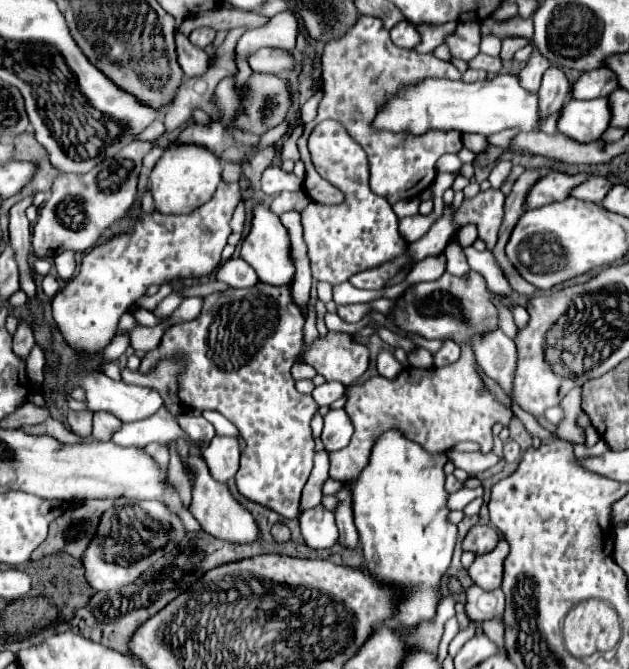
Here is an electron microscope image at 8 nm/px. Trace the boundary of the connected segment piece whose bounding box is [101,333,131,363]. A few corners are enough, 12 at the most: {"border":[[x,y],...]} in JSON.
{"border":[[127,333],[115,335],[101,363],[111,363],[131,347]]}

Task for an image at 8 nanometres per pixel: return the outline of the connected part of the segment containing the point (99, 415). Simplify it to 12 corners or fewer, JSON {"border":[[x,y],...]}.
{"border":[[93,413],[93,437],[111,441],[121,421],[111,413]]}

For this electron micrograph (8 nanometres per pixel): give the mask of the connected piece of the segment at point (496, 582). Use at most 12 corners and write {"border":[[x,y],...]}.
{"border":[[507,541],[469,567],[475,585],[495,591],[503,581]]}

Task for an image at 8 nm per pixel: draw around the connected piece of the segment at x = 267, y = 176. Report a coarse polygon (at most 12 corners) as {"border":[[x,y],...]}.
{"border":[[271,165],[261,179],[265,195],[299,191],[301,179]]}

